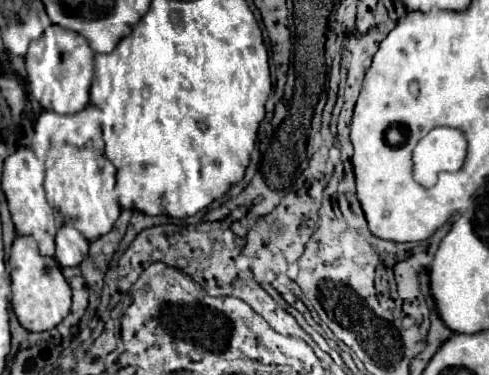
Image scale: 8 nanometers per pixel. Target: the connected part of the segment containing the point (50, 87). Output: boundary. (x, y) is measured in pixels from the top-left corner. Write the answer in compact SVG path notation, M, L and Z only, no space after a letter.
M51 24L37 40L29 44L29 50L25 54L29 94L45 110L53 110L57 114L75 114L83 110L89 104L93 58L95 52L81 34Z

